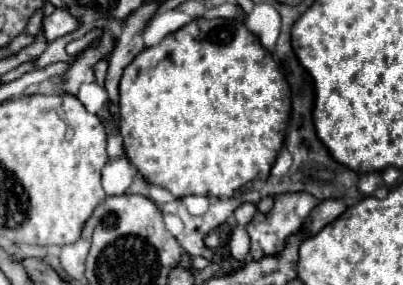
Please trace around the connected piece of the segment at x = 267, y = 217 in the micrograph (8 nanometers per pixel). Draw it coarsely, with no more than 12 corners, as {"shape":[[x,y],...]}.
{"shape":[[279,194],[247,224],[251,260],[277,256],[317,198]]}

